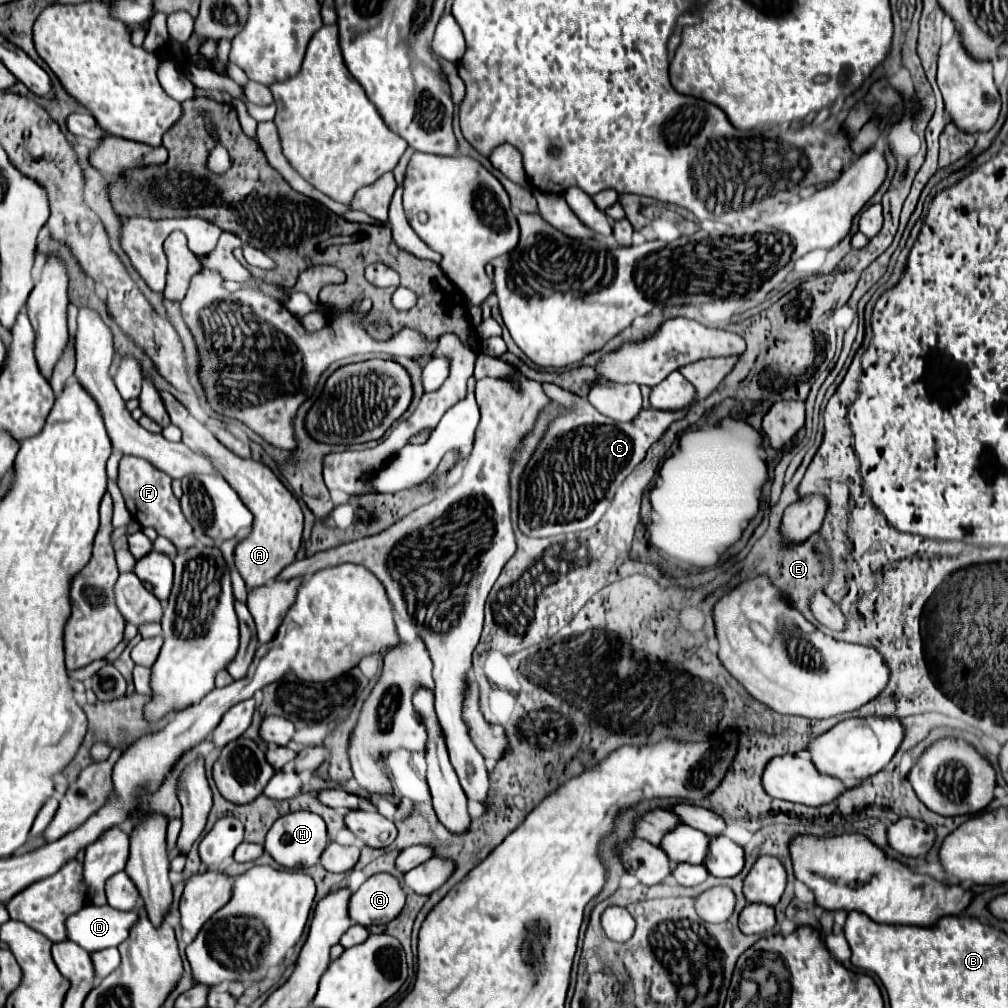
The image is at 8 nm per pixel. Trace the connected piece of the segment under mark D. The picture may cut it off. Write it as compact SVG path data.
M87 904L83 910L67 918L67 938L87 952L119 946L127 940L131 928L139 920L137 912L119 912L111 906Z

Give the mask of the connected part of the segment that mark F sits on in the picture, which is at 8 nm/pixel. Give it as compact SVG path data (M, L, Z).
M123 456L121 464L119 464L117 482L123 492L127 510L141 526L155 528L157 534L169 538L179 552L183 552L183 548L191 548L197 544L197 538L193 536L193 528L191 528L191 524L187 524L187 520L181 512L179 500L175 498L175 494L171 490L171 478L165 472L157 470L147 460L141 460L135 456Z

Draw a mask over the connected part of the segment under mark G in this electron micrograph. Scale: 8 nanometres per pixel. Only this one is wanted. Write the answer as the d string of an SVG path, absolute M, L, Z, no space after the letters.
M387 872L373 874L349 902L349 916L357 924L387 924L391 922L405 904L405 890L401 882Z

